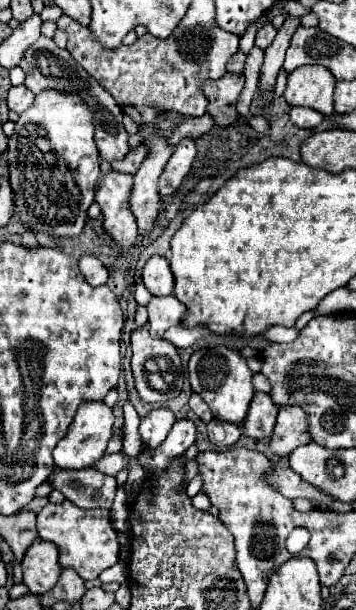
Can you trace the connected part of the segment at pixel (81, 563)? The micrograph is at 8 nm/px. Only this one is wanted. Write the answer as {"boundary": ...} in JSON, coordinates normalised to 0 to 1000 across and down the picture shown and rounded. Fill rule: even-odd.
{"boundary":[[[177,820],[171,826],[132,826],[104,843],[104,869],[115,885],[138,885],[166,898],[166,925],[205,931],[233,951],[267,951],[289,934],[312,931],[334,918],[329,872],[312,859],[306,836],[239,836],[205,823]]]}

